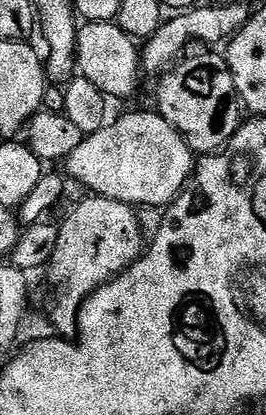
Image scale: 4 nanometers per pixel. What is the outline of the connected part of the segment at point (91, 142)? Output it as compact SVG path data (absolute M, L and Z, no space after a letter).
M149 108L124 114L121 118L113 117L98 132L85 136L82 144L78 144L74 152L70 152L66 159L67 166L67 177L81 182L93 195L118 200L133 208L166 208L189 185L194 173L194 151L188 147L188 141L159 112Z

